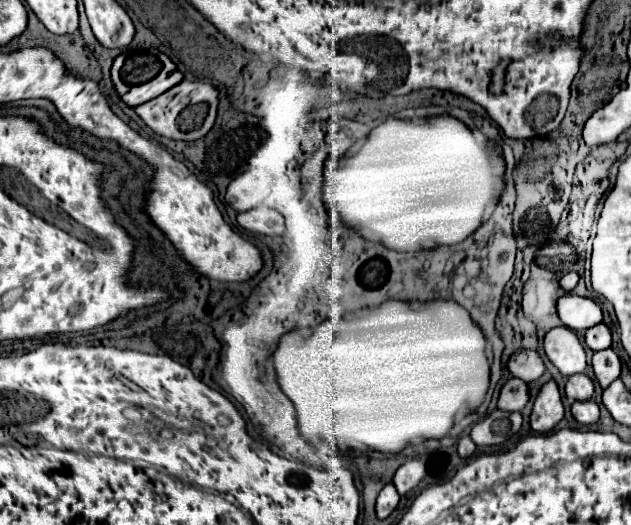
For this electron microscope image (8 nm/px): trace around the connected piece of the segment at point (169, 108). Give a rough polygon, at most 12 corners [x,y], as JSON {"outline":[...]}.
{"outline":[[180,82],[144,102],[136,114],[156,134],[190,140],[180,112],[198,102],[218,102],[208,82]]}

